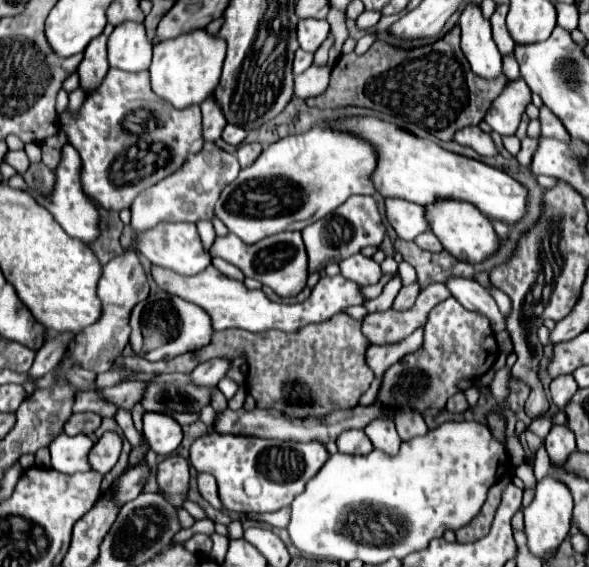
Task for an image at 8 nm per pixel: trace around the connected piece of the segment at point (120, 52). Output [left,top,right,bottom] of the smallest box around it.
[109,20,151,72]

